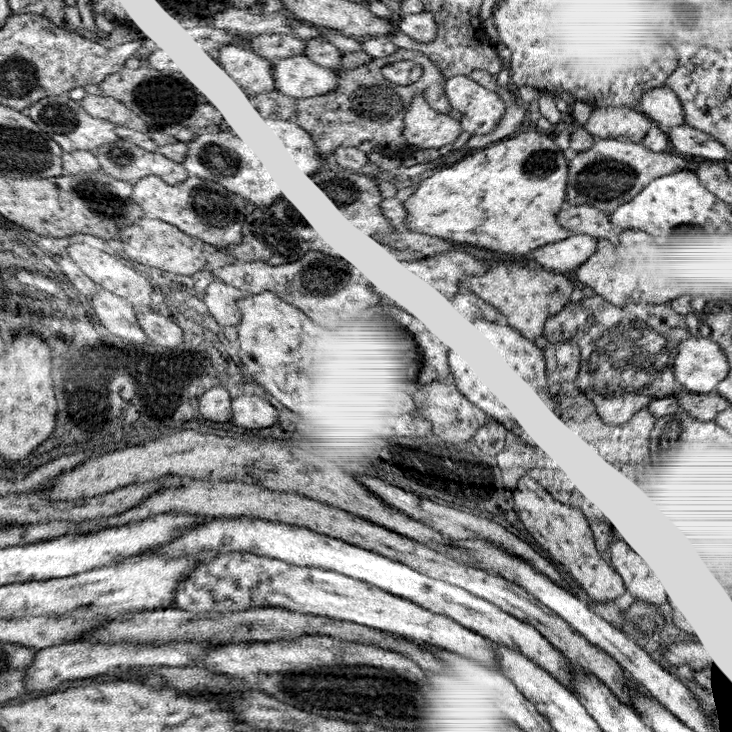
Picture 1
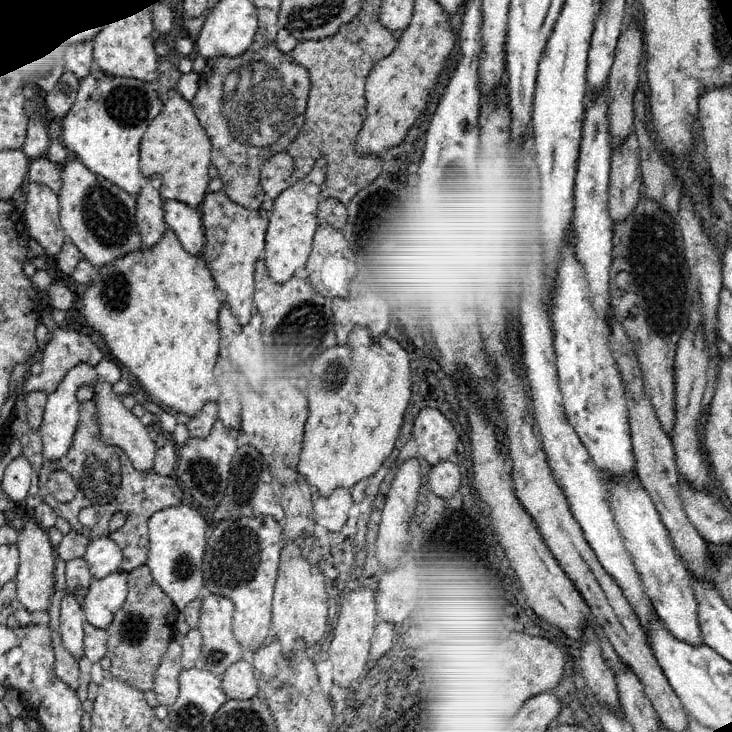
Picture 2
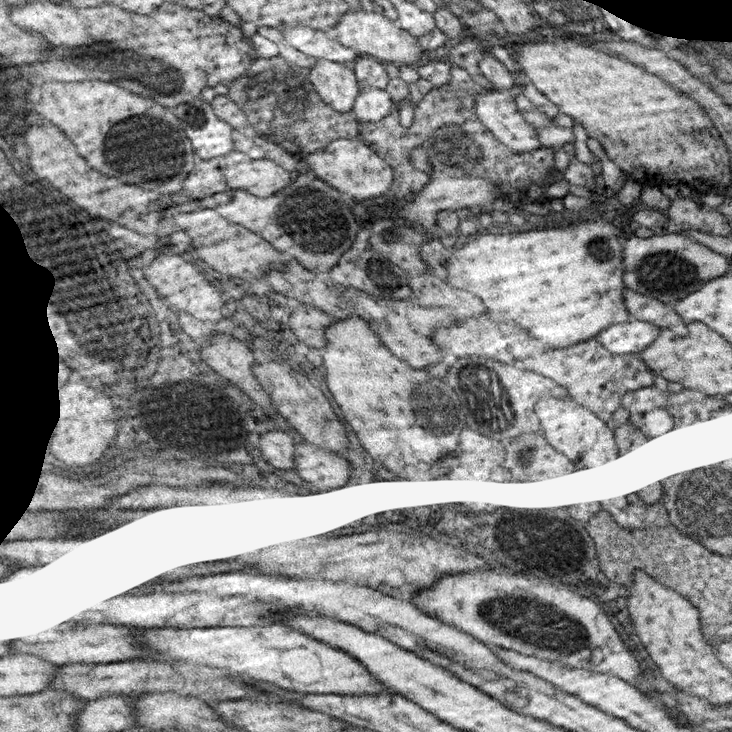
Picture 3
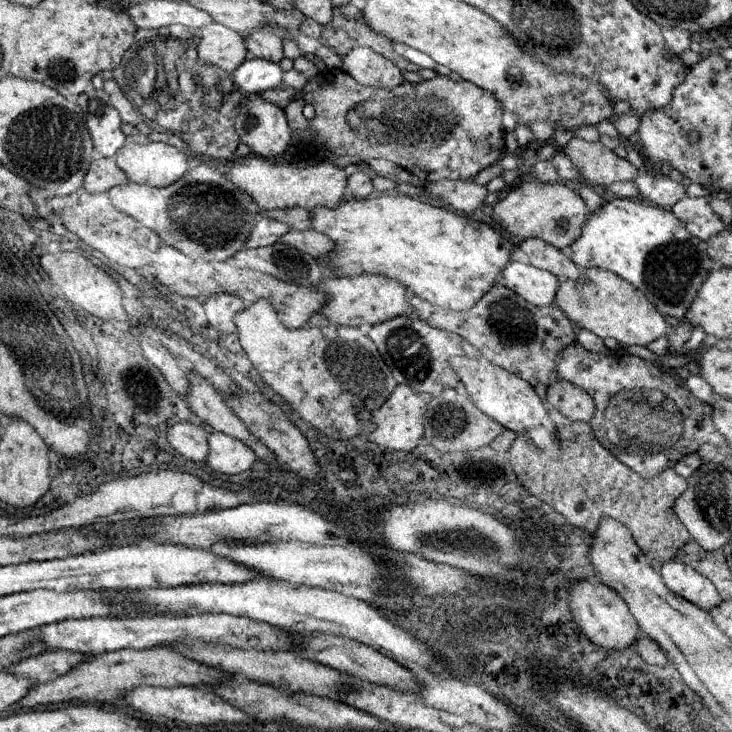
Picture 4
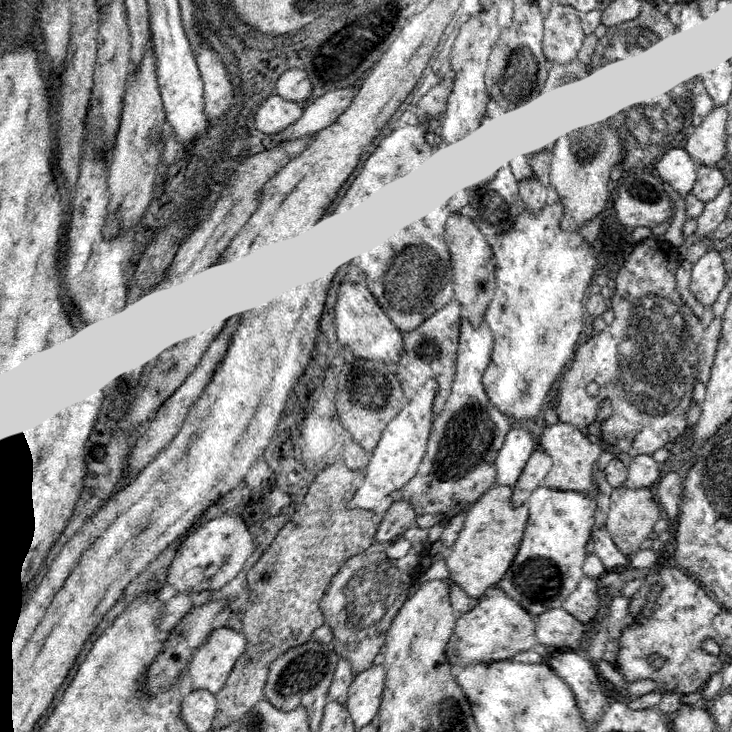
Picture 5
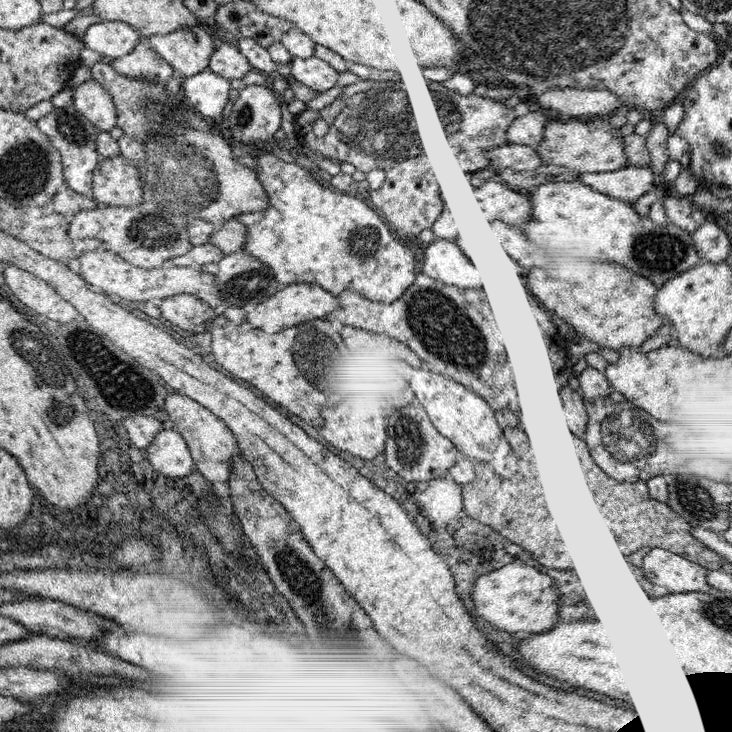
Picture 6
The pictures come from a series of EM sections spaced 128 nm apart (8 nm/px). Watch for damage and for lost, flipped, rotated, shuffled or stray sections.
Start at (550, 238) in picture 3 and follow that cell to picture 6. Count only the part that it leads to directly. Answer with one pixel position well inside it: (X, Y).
(308, 234)

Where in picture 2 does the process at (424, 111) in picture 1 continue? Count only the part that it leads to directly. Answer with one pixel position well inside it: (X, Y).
(118, 425)

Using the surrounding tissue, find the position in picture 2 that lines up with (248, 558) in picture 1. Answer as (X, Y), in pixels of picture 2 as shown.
(565, 383)

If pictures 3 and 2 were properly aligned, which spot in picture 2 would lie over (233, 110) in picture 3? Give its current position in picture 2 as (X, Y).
(168, 692)

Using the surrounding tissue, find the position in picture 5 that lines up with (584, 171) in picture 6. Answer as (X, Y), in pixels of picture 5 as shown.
(608, 511)

